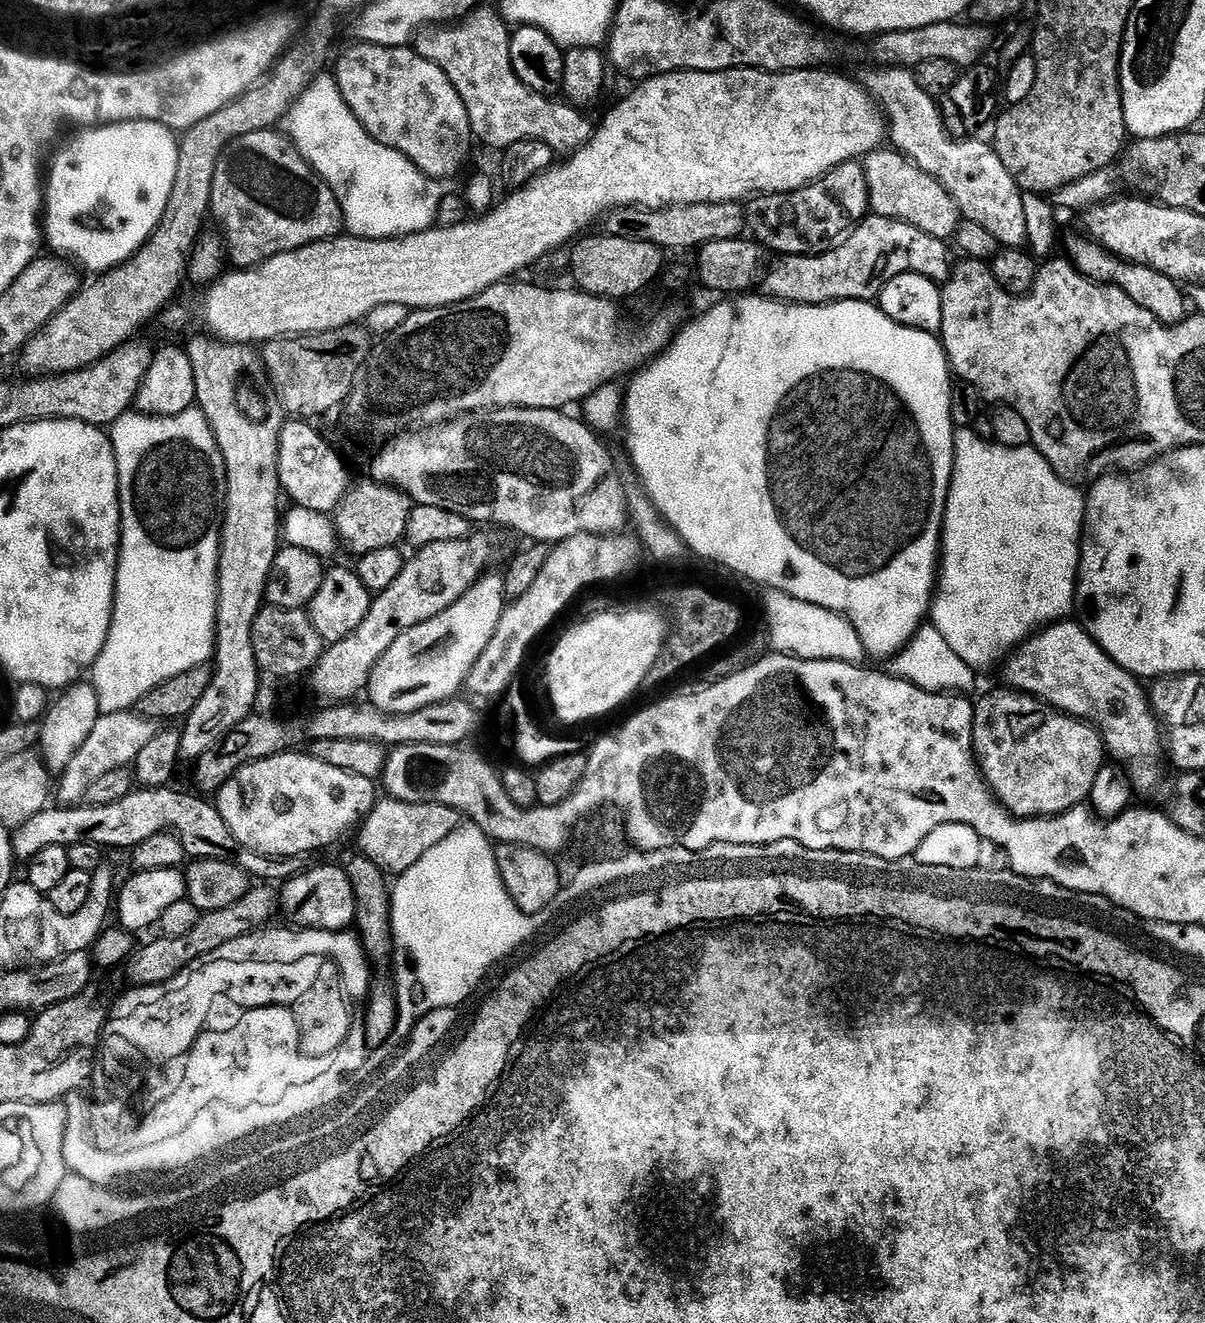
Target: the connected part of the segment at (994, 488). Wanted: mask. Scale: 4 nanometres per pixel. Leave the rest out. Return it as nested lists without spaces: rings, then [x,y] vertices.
[[[975,427],[958,428],[952,433],[952,481],[948,487],[948,501],[944,507],[944,531],[940,537],[938,583],[930,605],[930,624],[942,634],[947,645],[973,670],[992,668],[1000,659],[1016,651],[1025,640],[1039,633],[1045,626],[1063,621],[1077,603],[1076,585],[1080,575],[1080,545],[1086,531],[1086,496],[1075,483],[1066,481],[1053,470],[1035,448],[1007,448],[977,436]]]

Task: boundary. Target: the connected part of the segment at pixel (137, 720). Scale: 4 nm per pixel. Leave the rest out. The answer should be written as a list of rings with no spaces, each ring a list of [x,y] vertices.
[[[129,710],[127,712],[106,712],[101,715],[100,721],[90,730],[86,742],[70,758],[70,762],[59,773],[60,780],[60,800],[64,806],[76,806],[80,800],[103,776],[108,776],[111,772],[116,772],[119,768],[126,769],[136,761],[150,740],[154,739],[158,733],[158,724],[155,720],[149,720],[146,716],[141,716],[139,711]]]

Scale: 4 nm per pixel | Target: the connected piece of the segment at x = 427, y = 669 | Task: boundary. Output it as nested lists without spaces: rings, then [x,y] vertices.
[[[485,574],[480,577],[480,602],[474,600],[474,589],[470,589],[454,606],[442,610],[429,622],[438,628],[438,638],[428,642],[428,638],[412,638],[412,628],[403,632],[382,654],[380,661],[374,666],[368,677],[366,695],[370,704],[380,713],[390,716],[412,715],[431,704],[438,704],[453,699],[456,692],[465,687],[468,675],[479,656],[483,654],[490,640],[494,638],[495,628],[503,616],[506,607],[504,595],[504,576]]]

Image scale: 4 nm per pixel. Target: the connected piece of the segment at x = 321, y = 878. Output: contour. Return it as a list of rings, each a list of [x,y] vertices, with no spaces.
[[[336,864],[305,867],[303,872],[283,881],[278,892],[278,904],[300,930],[313,932],[342,932],[351,929],[356,916],[356,898],[352,889],[352,876]]]

